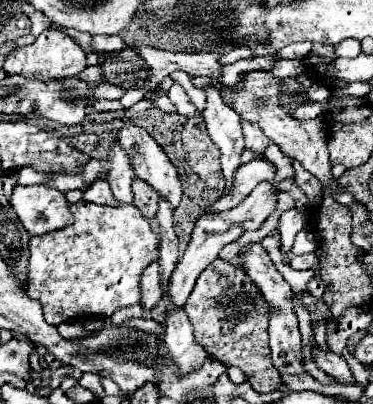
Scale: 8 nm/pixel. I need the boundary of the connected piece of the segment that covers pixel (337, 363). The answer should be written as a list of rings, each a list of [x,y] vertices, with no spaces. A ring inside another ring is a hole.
[[[313,350],[315,352],[315,362],[317,366],[329,374],[331,378],[335,378],[339,384],[357,384],[351,370],[349,370],[349,364],[345,362],[343,356],[337,356],[333,352],[323,352],[323,350]]]

